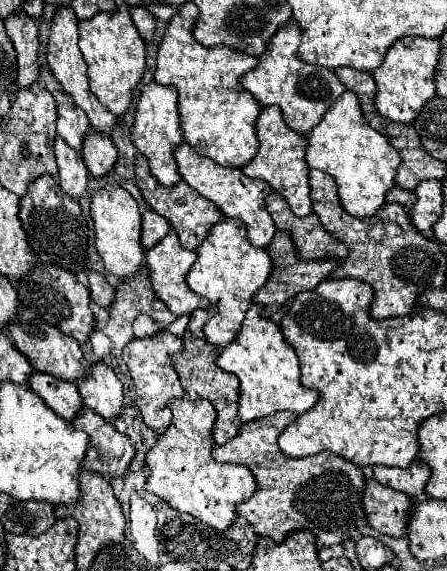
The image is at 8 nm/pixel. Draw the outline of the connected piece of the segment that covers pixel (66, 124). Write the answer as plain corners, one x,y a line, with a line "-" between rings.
46,67
40,69
40,75
46,81
46,89
52,93
52,97
56,99
56,109
58,109
58,123
56,123
56,131
58,135
74,149
82,149
84,143
84,135
88,131
88,117
86,113
74,105
72,97
62,89
62,85
54,79
52,73
48,73

